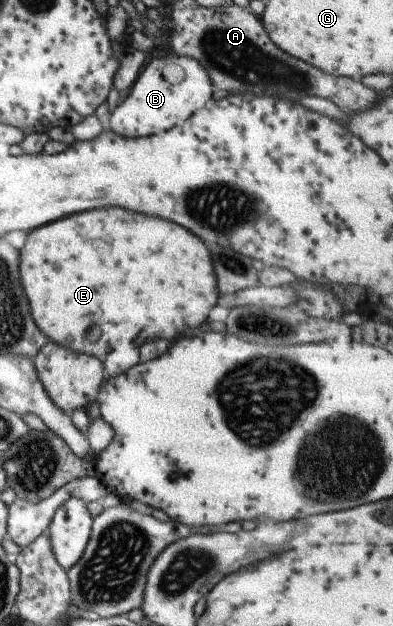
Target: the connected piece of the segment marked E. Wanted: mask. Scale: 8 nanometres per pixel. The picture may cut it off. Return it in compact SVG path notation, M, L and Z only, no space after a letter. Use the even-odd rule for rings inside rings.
M117 207L75 213L75 215L69 215L69 217L63 217L59 221L53 221L53 223L47 223L43 227L33 229L27 235L25 245L21 247L20 284L27 296L31 317L35 321L35 325L41 329L41 333L47 337L47 340L54 341L65 349L74 352L94 355L101 361L109 351L113 351L117 345L121 345L121 341L129 341L129 345L139 347L145 343L145 339L175 339L175 337L183 335L185 331L199 327L205 321L205 315L211 311L211 307L215 305L215 299L217 299L217 285L215 285L215 273L213 273L209 251L195 235L191 235L189 231L185 231L183 227L179 227L171 221L131 213L127 209L117 209ZM93 325L99 329L99 337L95 341L89 341L89 339L85 339L85 331Z

